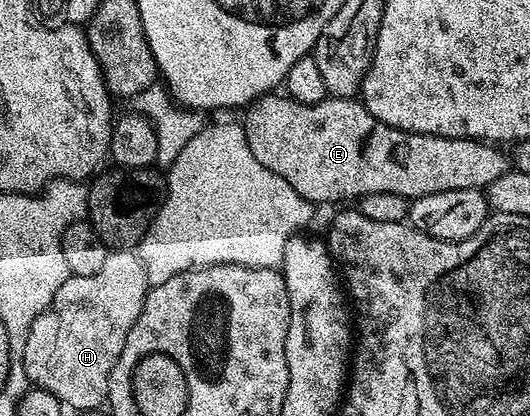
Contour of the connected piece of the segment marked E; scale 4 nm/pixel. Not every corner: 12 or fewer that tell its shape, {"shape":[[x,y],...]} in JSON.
{"shape":[[363,102],[249,104],[254,158],[314,206],[487,190],[495,143]]}

